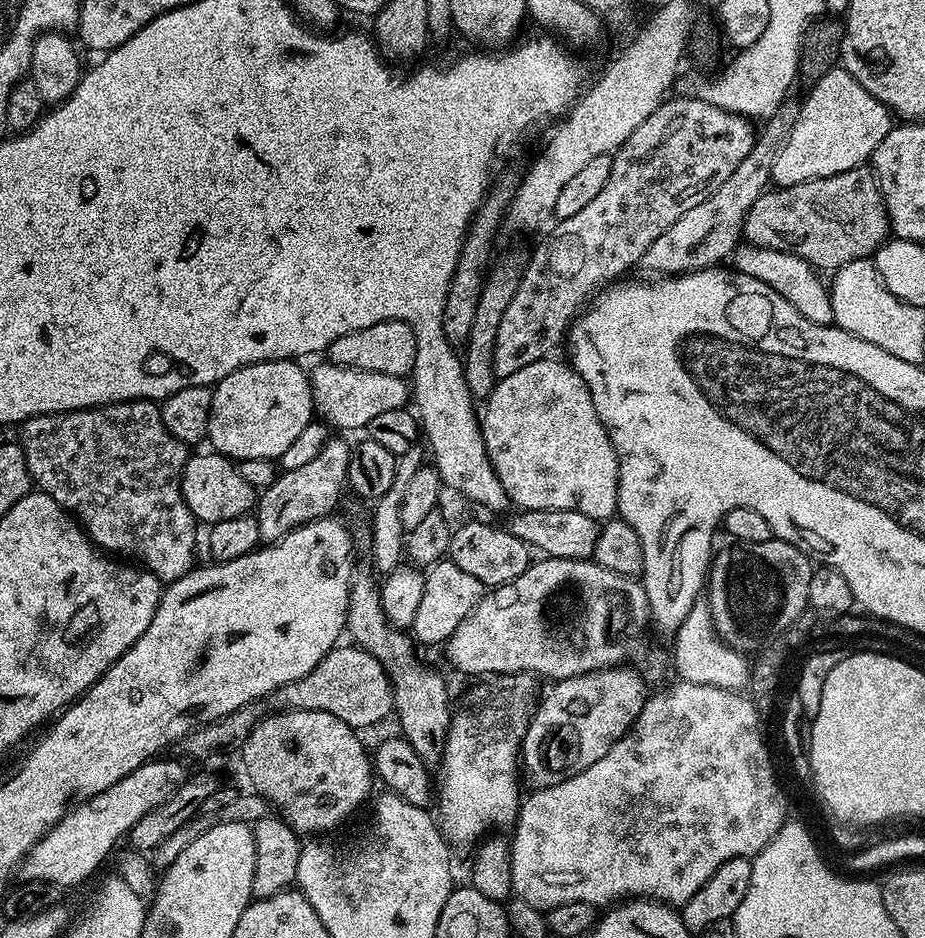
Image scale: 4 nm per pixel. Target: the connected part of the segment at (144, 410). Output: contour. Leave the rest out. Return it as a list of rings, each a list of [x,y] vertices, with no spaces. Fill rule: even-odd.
[[[130,400],[127,402],[99,404],[97,408],[79,408],[76,411],[51,412],[48,415],[32,416],[24,421],[19,432],[18,443],[24,449],[26,466],[33,485],[50,498],[57,500],[64,509],[71,513],[82,525],[84,531],[88,533],[92,543],[97,548],[105,553],[119,554],[121,557],[131,558],[133,561],[139,562],[148,571],[153,572],[161,582],[177,580],[187,572],[192,571],[194,567],[192,559],[196,556],[196,527],[198,527],[198,521],[193,516],[191,509],[188,508],[180,488],[180,471],[184,469],[184,463],[188,461],[190,448],[189,445],[182,443],[164,425],[160,417],[160,409],[153,401]]]

